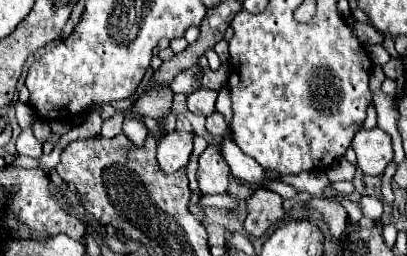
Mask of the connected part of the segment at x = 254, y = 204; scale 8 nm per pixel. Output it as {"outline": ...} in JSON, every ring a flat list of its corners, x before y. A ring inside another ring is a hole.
{"outline":[[266,188,256,190,248,202,246,202,248,216,244,220,244,230,248,232,250,238,260,238,264,236,270,226,278,224,278,220,284,218,284,208,282,208,282,198]]}

